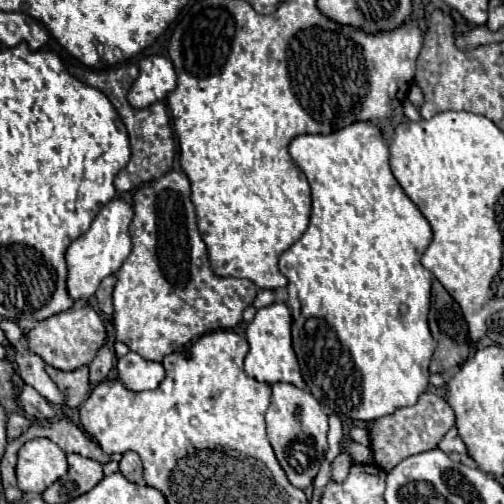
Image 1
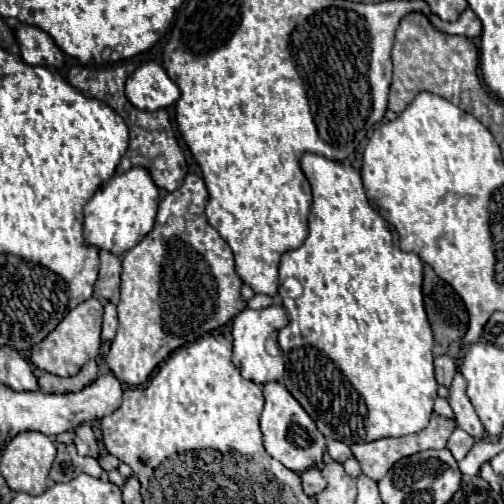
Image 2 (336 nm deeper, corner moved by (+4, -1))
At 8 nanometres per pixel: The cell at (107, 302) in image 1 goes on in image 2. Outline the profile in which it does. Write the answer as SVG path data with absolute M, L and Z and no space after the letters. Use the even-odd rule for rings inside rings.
M102 250L100 252L100 274L98 274L98 282L94 286L94 292L98 296L102 296L104 300L110 302L118 302L120 298L120 256Z

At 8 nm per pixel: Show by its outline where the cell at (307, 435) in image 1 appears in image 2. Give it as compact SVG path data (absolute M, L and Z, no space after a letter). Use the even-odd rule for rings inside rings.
M266 382L264 384L264 398L266 398L266 406L260 416L264 450L294 472L304 472L306 468L320 464L324 450L326 450L324 436L318 432L316 424L304 412L304 408L296 402L296 398L280 382Z

